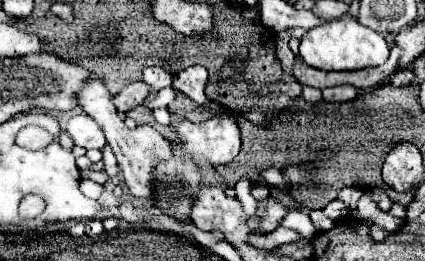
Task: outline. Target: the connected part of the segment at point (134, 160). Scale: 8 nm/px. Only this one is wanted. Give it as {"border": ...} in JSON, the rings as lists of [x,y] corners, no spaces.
{"border":[[[89,78],[81,90],[75,94],[75,100],[77,100],[77,106],[83,108],[83,112],[87,116],[91,116],[99,126],[101,130],[105,132],[105,138],[109,142],[109,146],[113,148],[115,156],[117,156],[117,162],[119,162],[119,168],[123,172],[123,180],[129,188],[129,192],[137,198],[149,198],[151,196],[151,170],[155,166],[155,162],[159,162],[159,158],[169,158],[169,144],[163,140],[163,136],[151,128],[149,124],[139,126],[135,130],[129,130],[123,122],[123,116],[117,112],[115,104],[113,104],[113,96],[111,92],[107,90],[107,86],[97,80],[97,78]]]}

